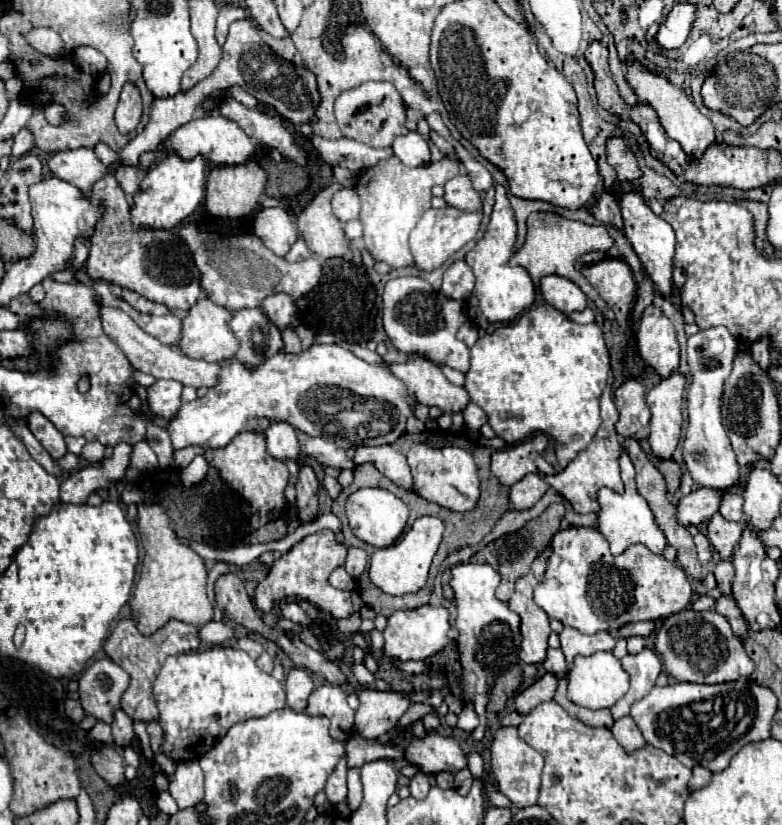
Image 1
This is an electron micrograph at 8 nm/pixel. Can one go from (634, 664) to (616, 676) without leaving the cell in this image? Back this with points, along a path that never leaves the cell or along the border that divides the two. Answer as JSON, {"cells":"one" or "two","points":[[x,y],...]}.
{"cells":"two","points":[[610,710],[620,699],[622,699],[622,697],[624,697],[624,695],[626,695],[630,688],[630,674],[622,667],[620,660]]}

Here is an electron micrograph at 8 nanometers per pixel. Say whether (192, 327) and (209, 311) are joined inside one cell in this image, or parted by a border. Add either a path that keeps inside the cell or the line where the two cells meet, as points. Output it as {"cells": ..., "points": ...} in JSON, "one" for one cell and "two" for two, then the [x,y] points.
{"cells":"one","points":[[200,330]]}

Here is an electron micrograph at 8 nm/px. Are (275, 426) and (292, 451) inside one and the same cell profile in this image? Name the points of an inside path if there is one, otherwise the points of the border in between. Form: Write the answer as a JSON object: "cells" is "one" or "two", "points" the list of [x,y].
{"cells":"one","points":[[287,438]]}

